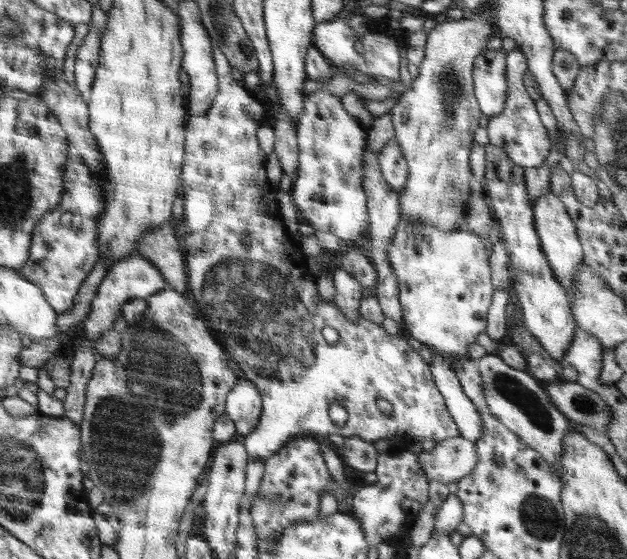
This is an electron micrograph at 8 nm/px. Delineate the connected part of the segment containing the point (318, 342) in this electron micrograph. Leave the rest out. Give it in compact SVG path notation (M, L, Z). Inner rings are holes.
M213 43L213 55L216 65L218 77L218 96L213 100L212 106L204 116L189 116L185 124L185 145L183 167L181 170L181 189L184 192L184 209L185 209L185 225L187 233L184 245L181 245L187 262L187 287L189 288L190 300L195 305L196 312L206 321L207 327L216 337L216 341L226 351L226 358L236 368L242 369L240 376L250 380L256 389L260 392L262 399L262 415L260 422L256 428L246 437L242 438L249 459L254 461L265 461L275 454L286 442L293 437L301 435L315 436L326 438L332 433L342 435L344 438L352 436L359 437L367 442L374 443L374 440L386 438L404 439L405 443L411 444L422 439L432 439L439 442L442 440L452 439L454 436L460 436L458 426L452 419L450 412L447 410L443 395L436 387L431 367L420 356L420 352L414 350L409 344L408 338L404 334L392 336L386 332L382 324L378 324L364 316L358 314L358 320L352 322L348 320L345 314L337 307L334 298L324 300L318 294L318 286L316 286L317 276L310 271L307 264L308 257L302 252L302 247L295 239L292 240L286 231L286 225L283 222L282 212L280 212L280 203L276 197L278 188L270 183L266 172L266 154L258 146L258 129L262 126L262 117L264 117L263 102L257 98L255 94L250 92L244 85L234 80L232 77L231 66L227 63L226 57L216 48ZM378 399L386 399L392 405L393 411L391 416L385 416L380 412L380 408L376 405ZM332 403L342 405L348 412L348 419L345 426L338 427L332 422L328 416L328 409Z

